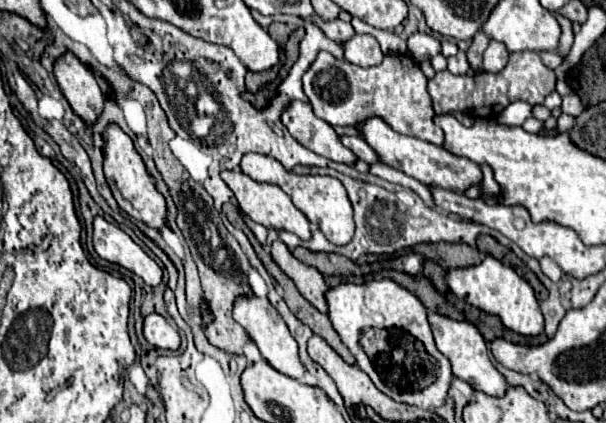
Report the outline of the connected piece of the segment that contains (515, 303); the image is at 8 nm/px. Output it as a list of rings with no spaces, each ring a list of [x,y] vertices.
[[[487,254],[483,262],[473,268],[453,268],[453,272],[447,270],[447,284],[457,298],[465,298],[479,310],[499,316],[505,328],[523,336],[537,336],[543,332],[543,314],[533,288],[511,266],[501,264],[497,258]]]

